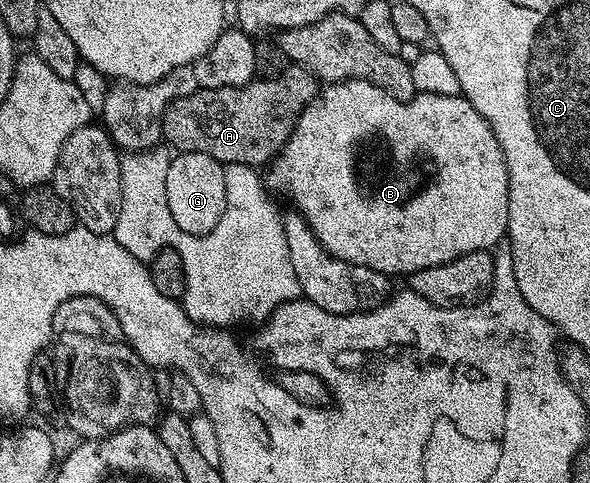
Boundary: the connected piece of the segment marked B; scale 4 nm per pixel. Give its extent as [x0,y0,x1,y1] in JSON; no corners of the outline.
[276,82,509,276]

